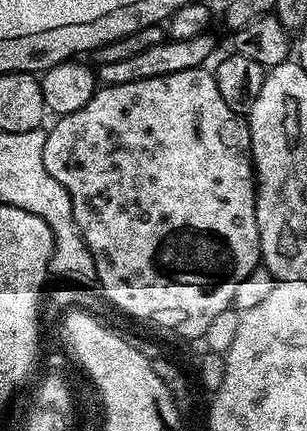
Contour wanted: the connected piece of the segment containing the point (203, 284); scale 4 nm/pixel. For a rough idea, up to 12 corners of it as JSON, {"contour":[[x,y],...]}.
{"contour":[[207,67],[55,121],[96,284],[192,340],[261,263]]}

